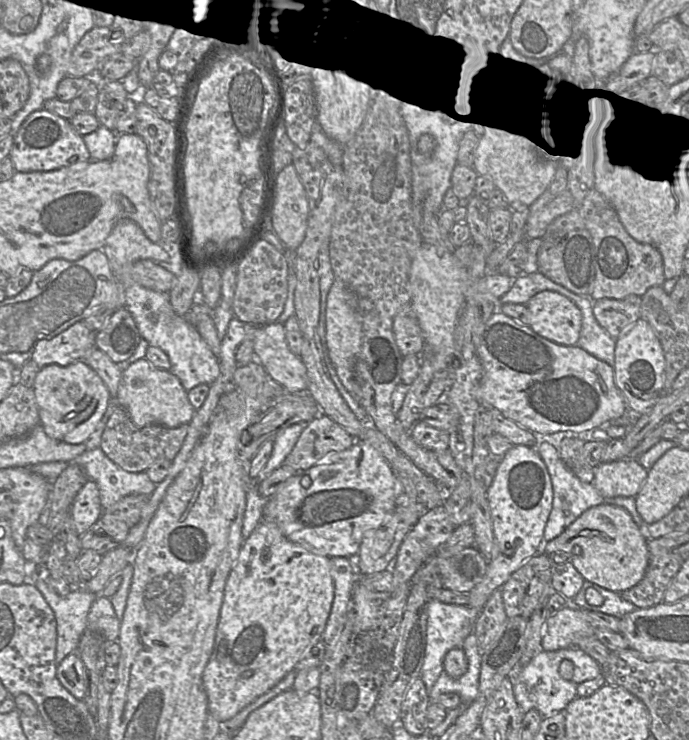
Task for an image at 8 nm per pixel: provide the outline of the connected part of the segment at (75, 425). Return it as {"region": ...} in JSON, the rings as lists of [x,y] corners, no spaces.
{"region":[[[84,360],[68,366],[50,364],[39,368],[33,389],[40,424],[45,433],[51,438],[71,444],[86,442],[111,399],[107,386]]]}

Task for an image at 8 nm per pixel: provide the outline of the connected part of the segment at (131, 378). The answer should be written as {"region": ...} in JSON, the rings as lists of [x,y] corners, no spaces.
{"region":[[[147,358],[139,359],[123,370],[116,399],[138,427],[153,424],[169,428],[189,425],[196,413],[178,377],[170,370],[156,367]]]}

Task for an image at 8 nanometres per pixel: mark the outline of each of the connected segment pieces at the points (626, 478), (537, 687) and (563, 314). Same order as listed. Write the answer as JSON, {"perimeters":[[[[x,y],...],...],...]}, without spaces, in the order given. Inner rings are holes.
{"perimeters":[[[[634,458],[602,463],[593,468],[592,486],[606,498],[635,497],[647,473],[648,470]]],[[[569,647],[539,652],[516,674],[513,691],[524,713],[535,709],[543,717],[550,717],[563,712],[566,706],[578,696],[578,684],[599,676],[602,676],[601,665],[579,648]]],[[[545,290],[535,294],[526,304],[530,327],[538,335],[560,345],[577,345],[582,314],[568,297]]]]}

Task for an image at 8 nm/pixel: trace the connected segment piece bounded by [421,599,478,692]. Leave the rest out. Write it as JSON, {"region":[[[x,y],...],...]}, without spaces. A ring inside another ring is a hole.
{"region":[[[434,599],[428,600],[425,608],[427,613],[427,631],[421,678],[428,692],[444,671],[443,661],[447,652],[453,648],[461,648],[464,639],[473,632],[478,611],[468,606],[447,604]]]}

